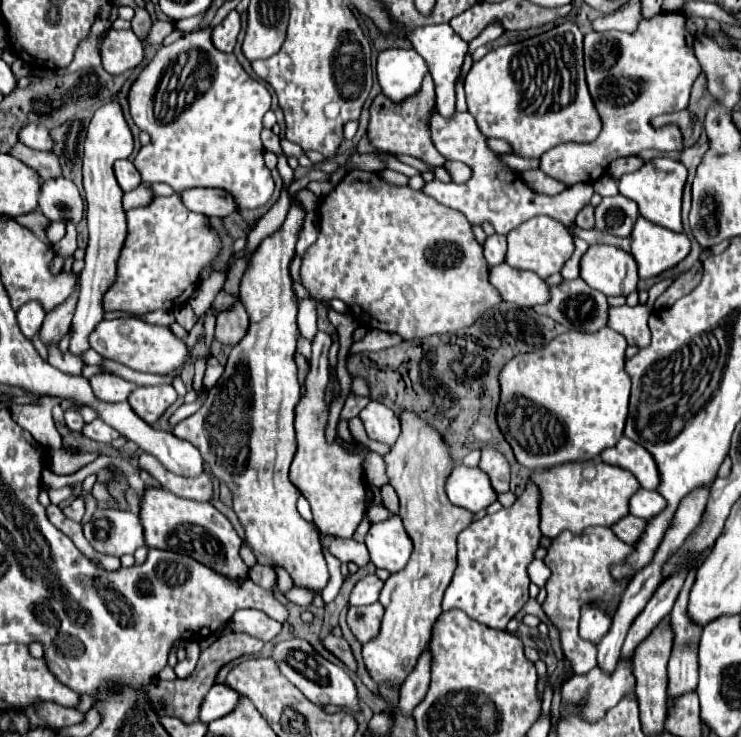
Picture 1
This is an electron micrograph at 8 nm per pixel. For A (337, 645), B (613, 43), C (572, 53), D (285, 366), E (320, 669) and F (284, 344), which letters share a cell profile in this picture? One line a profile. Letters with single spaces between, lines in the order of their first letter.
A
B
C
D F
E

